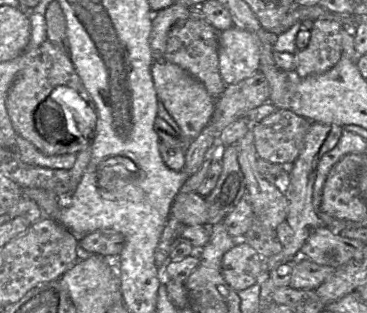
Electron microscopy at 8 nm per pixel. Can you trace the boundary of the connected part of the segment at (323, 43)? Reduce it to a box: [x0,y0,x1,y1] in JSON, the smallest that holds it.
[294,20,343,79]

